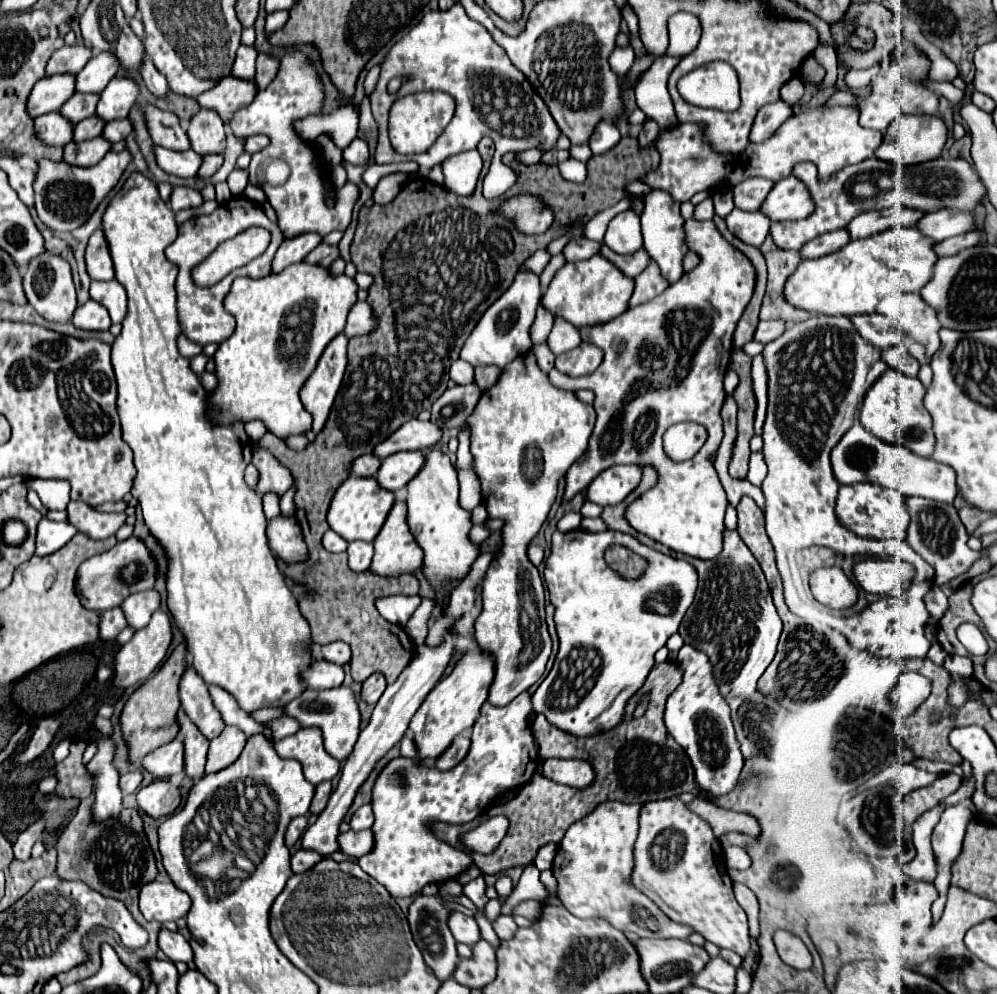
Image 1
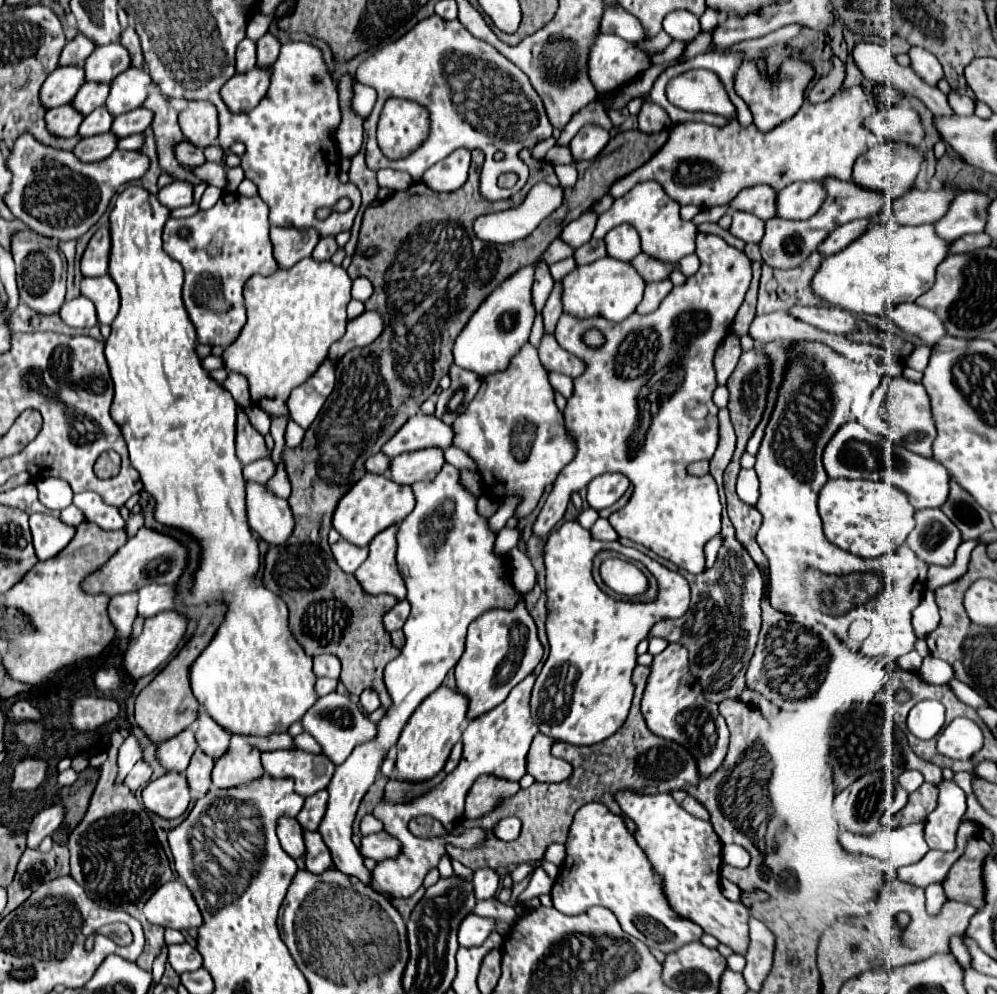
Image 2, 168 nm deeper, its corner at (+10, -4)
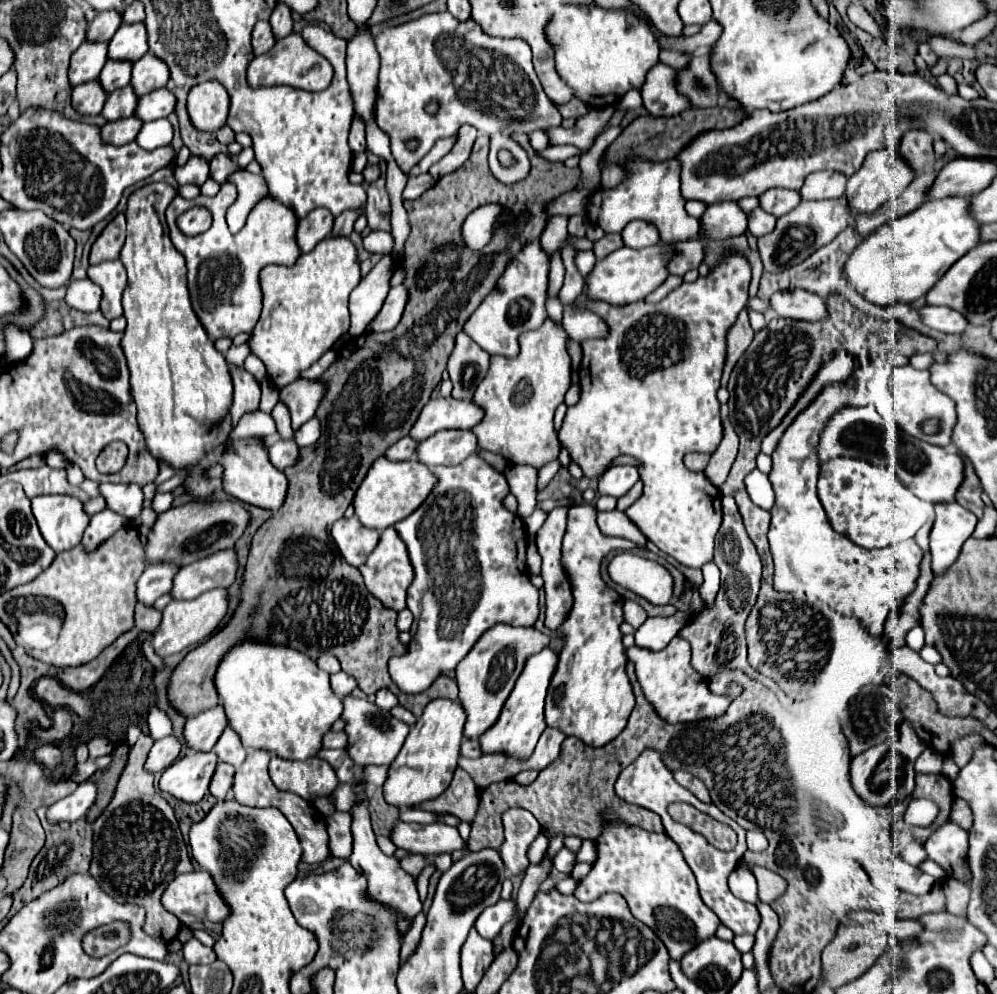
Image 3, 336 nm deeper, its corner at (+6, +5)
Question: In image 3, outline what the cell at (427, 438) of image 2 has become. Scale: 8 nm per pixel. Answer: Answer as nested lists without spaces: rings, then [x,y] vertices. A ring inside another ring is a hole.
[[[440,397],[426,403],[422,409],[410,437],[418,437],[424,441],[426,437],[442,431],[442,429],[472,429],[484,417],[484,409],[478,407],[470,399],[454,399],[454,397]],[[456,423],[470,423],[470,425],[456,425]]]

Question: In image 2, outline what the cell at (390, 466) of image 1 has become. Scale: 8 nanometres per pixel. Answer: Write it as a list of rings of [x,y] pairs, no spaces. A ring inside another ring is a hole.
[[[424,448],[416,452],[406,452],[390,462],[388,478],[400,486],[412,486],[420,480],[430,480],[438,474],[444,464],[444,450],[440,448]]]

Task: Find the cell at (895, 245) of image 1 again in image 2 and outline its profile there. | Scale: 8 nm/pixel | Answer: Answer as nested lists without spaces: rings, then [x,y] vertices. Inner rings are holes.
[[[884,224],[884,226],[872,226],[868,228],[860,238],[856,238],[850,246],[846,246],[842,252],[826,256],[816,270],[810,290],[826,304],[838,306],[848,312],[856,314],[876,314],[884,312],[890,306],[902,304],[902,302],[914,302],[920,294],[930,290],[934,284],[934,274],[938,262],[946,258],[946,246],[948,242],[938,238],[934,234],[934,224],[926,226],[894,226],[894,224]]]

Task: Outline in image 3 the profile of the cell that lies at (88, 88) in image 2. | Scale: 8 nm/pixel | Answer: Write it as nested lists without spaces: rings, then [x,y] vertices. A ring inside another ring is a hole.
[[[108,61],[100,73],[102,87],[106,93],[112,93],[114,89],[122,89],[122,85],[130,83],[130,73],[132,73],[132,61]]]

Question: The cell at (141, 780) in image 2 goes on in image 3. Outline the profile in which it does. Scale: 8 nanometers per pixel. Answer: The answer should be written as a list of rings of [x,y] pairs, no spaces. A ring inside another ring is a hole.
[[[168,735],[168,737],[156,741],[154,747],[150,749],[150,755],[148,755],[148,761],[146,761],[146,769],[150,773],[160,773],[162,769],[170,767],[176,761],[176,757],[180,755],[182,745],[184,743],[176,735]]]

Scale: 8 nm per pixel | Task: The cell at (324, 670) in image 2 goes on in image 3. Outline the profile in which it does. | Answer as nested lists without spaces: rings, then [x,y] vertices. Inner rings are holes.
[[[322,653],[322,657],[318,657],[316,665],[318,665],[322,671],[330,673],[330,675],[340,671],[340,663],[338,663],[338,659],[336,659],[332,653]]]

